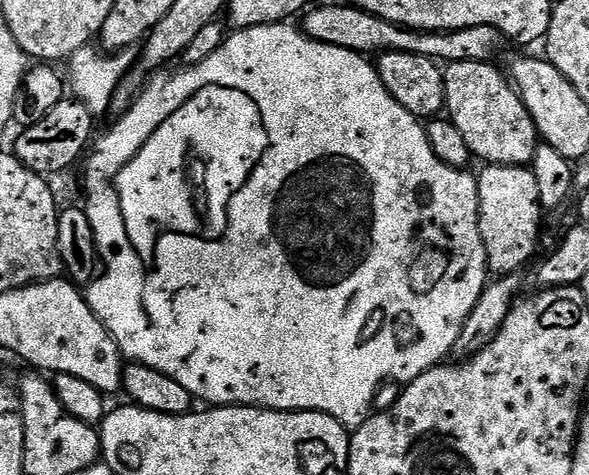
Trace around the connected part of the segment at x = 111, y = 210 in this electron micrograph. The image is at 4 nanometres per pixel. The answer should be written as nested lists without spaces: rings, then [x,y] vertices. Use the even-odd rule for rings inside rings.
[[[270,23],[266,27],[233,30],[225,38],[224,44],[214,53],[210,53],[210,57],[206,57],[206,61],[193,67],[185,66],[181,75],[172,75],[169,79],[157,74],[155,76],[157,79],[149,87],[147,84],[136,96],[132,106],[117,118],[120,120],[101,139],[99,136],[95,140],[87,156],[88,176],[84,179],[84,191],[88,194],[86,210],[92,226],[92,236],[96,239],[96,253],[102,264],[102,270],[91,283],[87,284],[86,298],[98,321],[102,321],[104,328],[114,337],[114,341],[120,347],[120,354],[125,360],[150,365],[150,369],[158,369],[158,373],[166,373],[166,377],[178,381],[182,389],[190,392],[193,400],[200,402],[201,399],[204,402],[201,404],[217,407],[265,407],[271,411],[317,411],[334,417],[334,421],[338,421],[343,427],[355,429],[361,427],[369,415],[373,414],[372,402],[376,399],[376,390],[379,389],[380,383],[386,382],[387,379],[393,379],[397,385],[409,383],[431,367],[439,367],[452,355],[452,347],[462,333],[466,317],[470,317],[478,297],[489,282],[488,258],[480,232],[477,176],[471,175],[471,170],[451,167],[438,161],[438,157],[434,157],[434,149],[430,149],[425,124],[406,109],[402,109],[402,105],[398,105],[394,97],[390,97],[386,85],[382,85],[379,70],[373,64],[371,67],[364,60],[367,58],[361,52],[342,49],[338,45],[329,43],[319,43],[305,35],[299,26],[288,26],[292,25]]]

